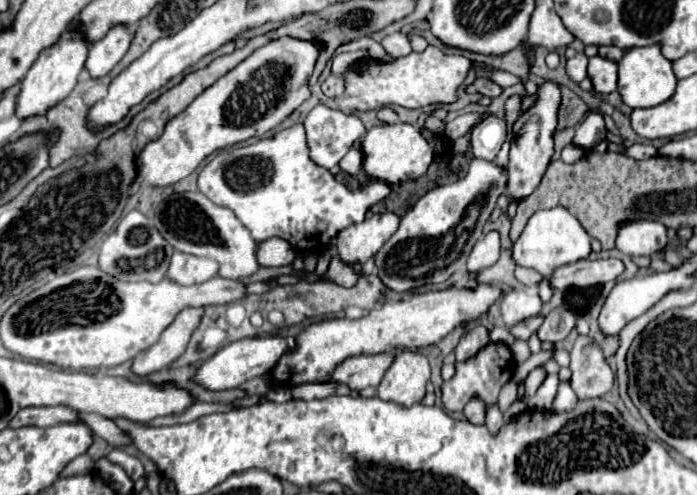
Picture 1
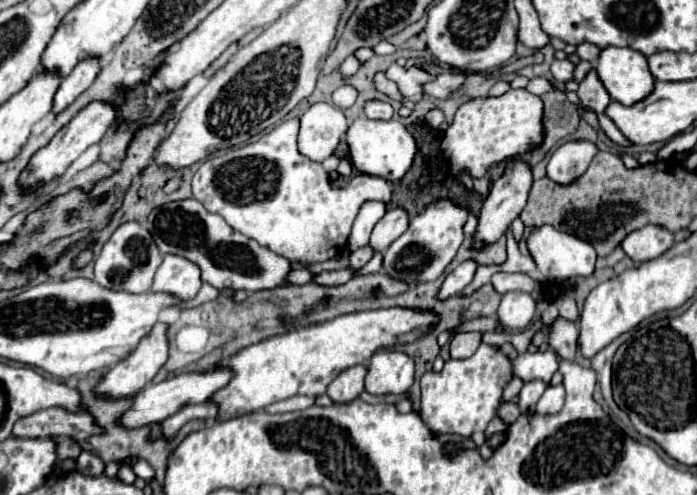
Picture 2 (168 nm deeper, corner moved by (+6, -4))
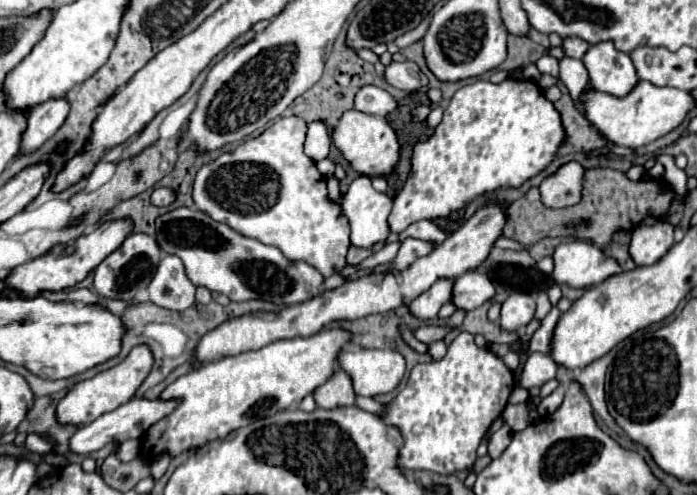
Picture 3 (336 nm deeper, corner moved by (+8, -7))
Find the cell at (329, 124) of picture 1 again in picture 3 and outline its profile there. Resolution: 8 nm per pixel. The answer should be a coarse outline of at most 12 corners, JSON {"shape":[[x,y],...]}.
{"shape":[[323,121],[309,123],[307,157],[329,155],[331,135]]}

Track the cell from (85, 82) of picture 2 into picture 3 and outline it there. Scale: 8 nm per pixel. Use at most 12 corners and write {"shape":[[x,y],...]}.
{"shape":[[67,101],[35,107],[21,135],[19,155],[37,151],[67,117]]}

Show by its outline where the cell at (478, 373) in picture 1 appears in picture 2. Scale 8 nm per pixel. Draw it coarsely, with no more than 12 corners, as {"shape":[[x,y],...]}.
{"shape":[[481,344],[423,374],[419,416],[471,436],[495,416],[511,360]]}

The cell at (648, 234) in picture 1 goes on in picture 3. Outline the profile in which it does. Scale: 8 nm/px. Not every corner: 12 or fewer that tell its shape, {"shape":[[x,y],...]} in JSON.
{"shape":[[657,221],[633,231],[629,253],[639,267],[671,249],[673,225]]}

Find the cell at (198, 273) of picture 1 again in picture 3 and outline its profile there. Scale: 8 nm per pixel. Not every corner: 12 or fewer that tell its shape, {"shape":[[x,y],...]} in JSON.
{"shape":[[165,255],[149,283],[151,301],[185,311],[195,285],[177,255]]}

